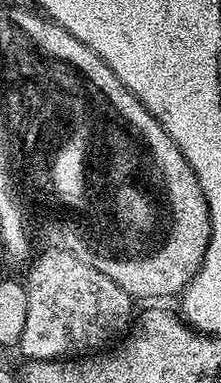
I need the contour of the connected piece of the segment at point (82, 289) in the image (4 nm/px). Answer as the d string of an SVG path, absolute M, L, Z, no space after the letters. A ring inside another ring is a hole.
M44 249L31 262L32 270L29 271L28 277L26 276L28 290L26 327L22 327L22 339L18 349L19 352L25 353L28 361L59 361L91 354L115 342L129 328L134 317L134 312L132 313L134 299L126 291L122 291L122 287L118 287L114 279L109 279L106 275L102 275L102 271L80 261L61 259L61 262L57 259L58 251L50 249L46 251Z

